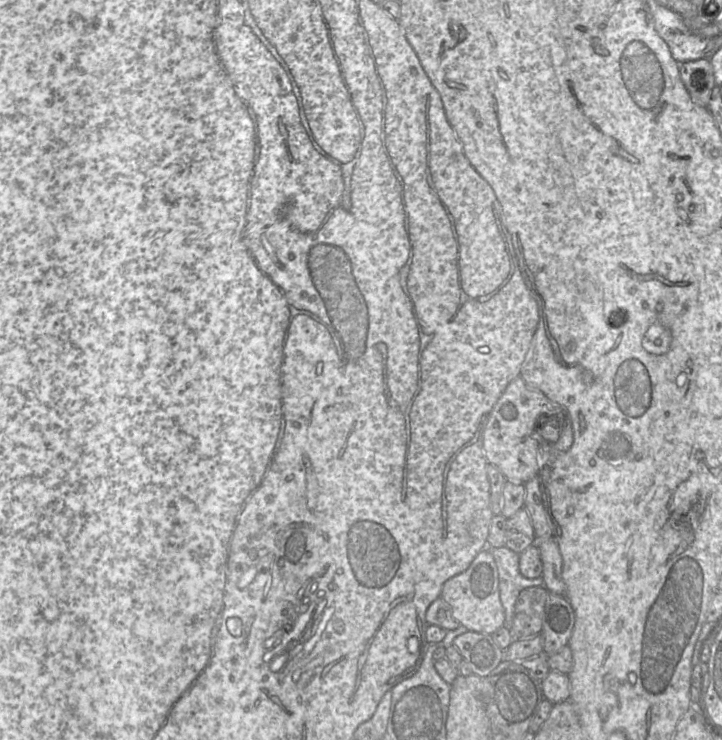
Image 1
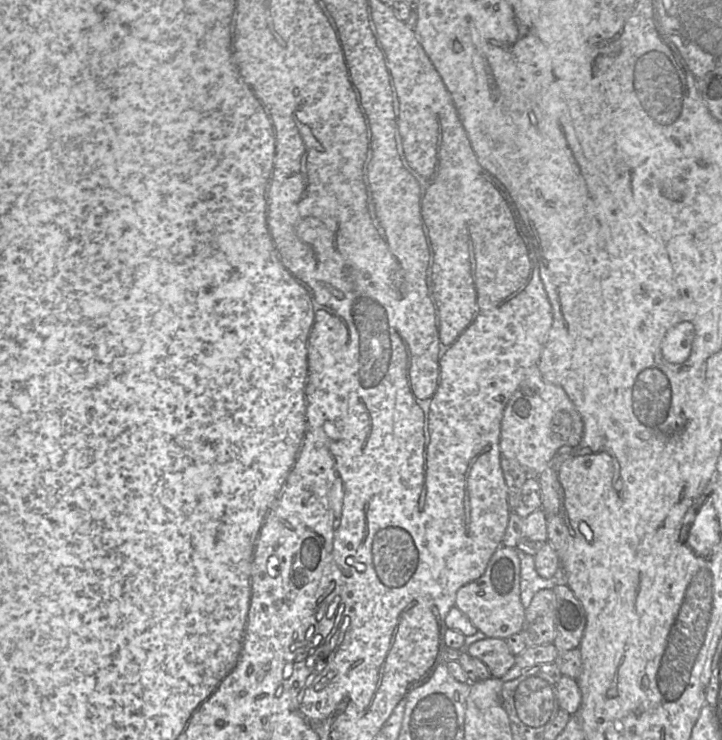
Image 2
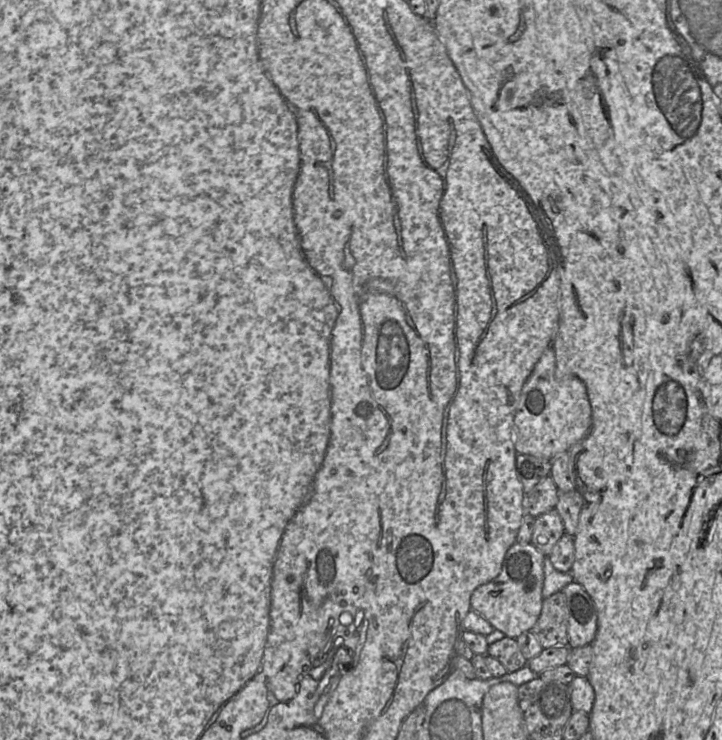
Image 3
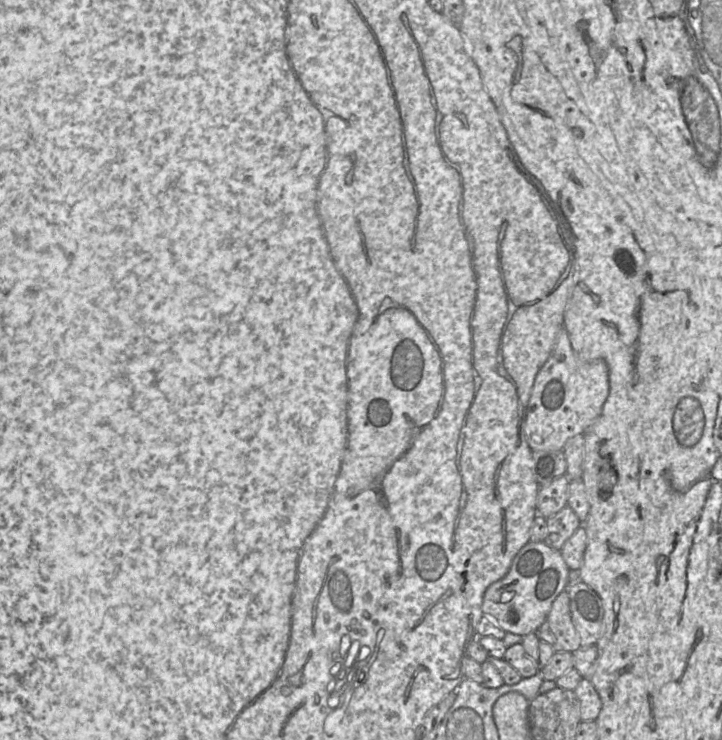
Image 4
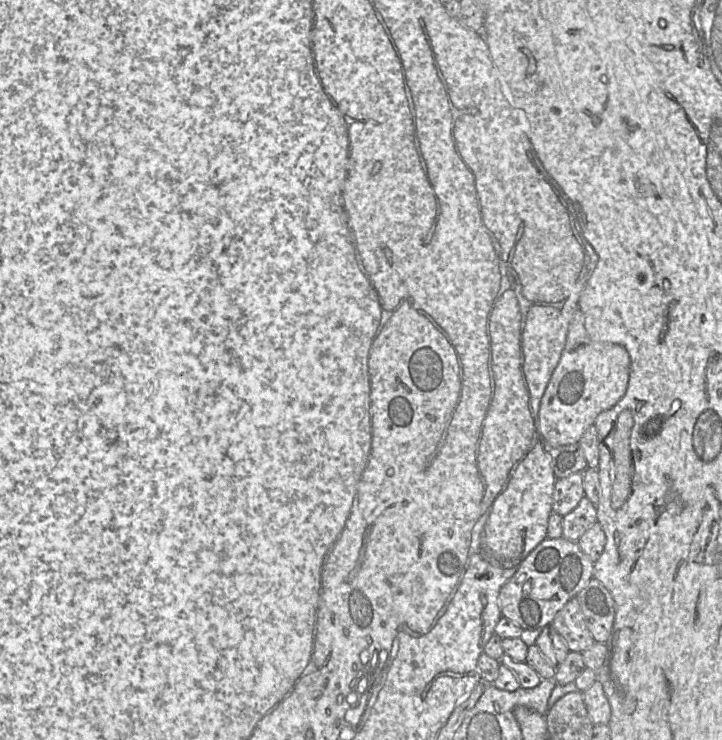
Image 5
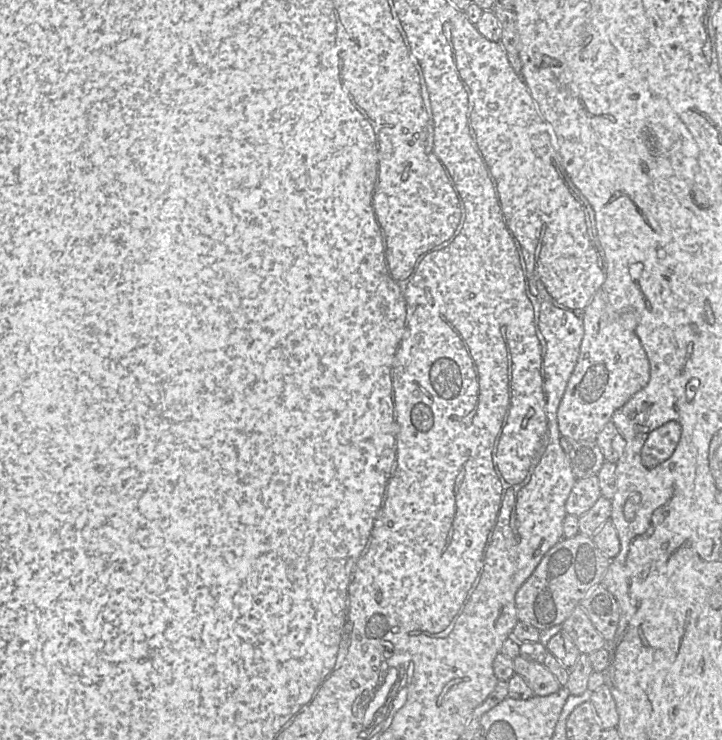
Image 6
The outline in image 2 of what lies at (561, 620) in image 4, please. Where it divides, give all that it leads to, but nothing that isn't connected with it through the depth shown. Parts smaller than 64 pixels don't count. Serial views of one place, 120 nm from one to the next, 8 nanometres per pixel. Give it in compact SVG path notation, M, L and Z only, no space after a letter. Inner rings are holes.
M541 589L535 593L525 611L521 634L528 647L553 644L555 629L556 595L552 589Z

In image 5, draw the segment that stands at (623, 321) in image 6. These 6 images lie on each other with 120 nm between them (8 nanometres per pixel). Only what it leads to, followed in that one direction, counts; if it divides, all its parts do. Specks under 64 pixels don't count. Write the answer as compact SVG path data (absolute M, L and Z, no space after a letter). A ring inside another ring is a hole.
M580 312L569 324L560 361L543 393L539 413L539 431L548 446L578 443L597 416L612 408L626 393L630 374L630 357L618 344L593 341Z

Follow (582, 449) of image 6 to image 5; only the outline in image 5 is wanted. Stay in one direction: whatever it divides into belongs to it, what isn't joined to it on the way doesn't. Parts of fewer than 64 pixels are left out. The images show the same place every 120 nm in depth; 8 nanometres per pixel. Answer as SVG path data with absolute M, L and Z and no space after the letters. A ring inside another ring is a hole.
M578 443L549 446L551 467L556 479L582 473L588 467L585 455Z

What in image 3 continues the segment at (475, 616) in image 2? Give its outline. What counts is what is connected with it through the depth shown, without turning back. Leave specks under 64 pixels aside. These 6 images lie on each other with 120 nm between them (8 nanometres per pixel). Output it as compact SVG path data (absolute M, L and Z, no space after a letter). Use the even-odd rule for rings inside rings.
M531 543L513 544L506 552L500 573L472 593L472 610L508 638L516 639L521 634L530 632L542 610L546 559L547 557Z

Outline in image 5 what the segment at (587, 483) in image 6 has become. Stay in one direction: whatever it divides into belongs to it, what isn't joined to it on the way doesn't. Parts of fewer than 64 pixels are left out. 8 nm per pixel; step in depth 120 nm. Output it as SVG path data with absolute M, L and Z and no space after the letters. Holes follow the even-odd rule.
M582 473L556 479L552 495L552 512L565 516L575 509L583 497Z

